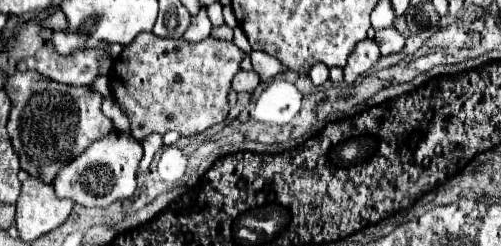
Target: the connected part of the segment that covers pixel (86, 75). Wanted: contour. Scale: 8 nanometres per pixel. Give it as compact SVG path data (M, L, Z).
M100 41L90 49L76 49L70 55L60 55L54 45L44 45L36 57L36 69L60 83L90 85L98 77L108 77L114 57L108 53L110 43Z

